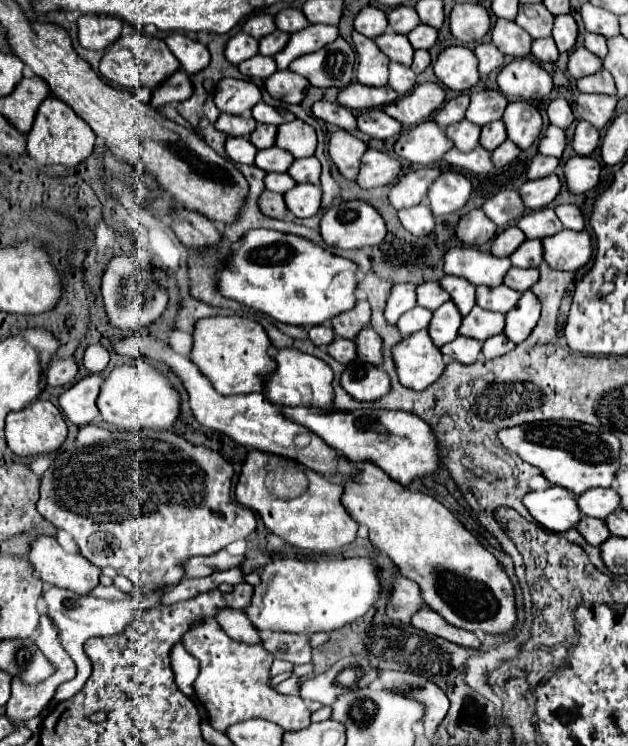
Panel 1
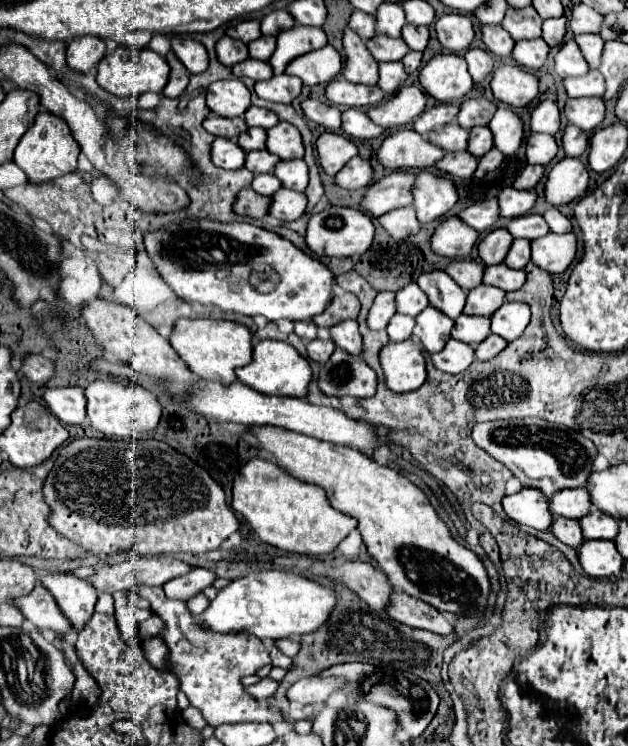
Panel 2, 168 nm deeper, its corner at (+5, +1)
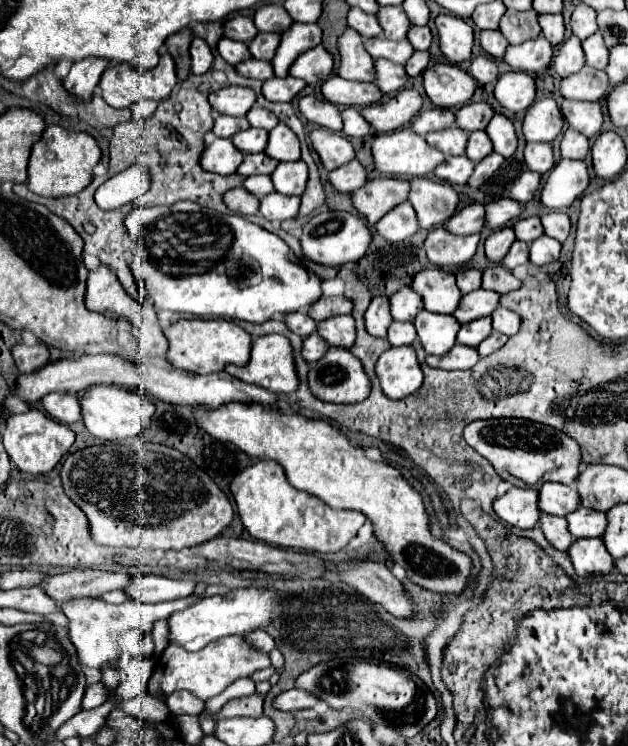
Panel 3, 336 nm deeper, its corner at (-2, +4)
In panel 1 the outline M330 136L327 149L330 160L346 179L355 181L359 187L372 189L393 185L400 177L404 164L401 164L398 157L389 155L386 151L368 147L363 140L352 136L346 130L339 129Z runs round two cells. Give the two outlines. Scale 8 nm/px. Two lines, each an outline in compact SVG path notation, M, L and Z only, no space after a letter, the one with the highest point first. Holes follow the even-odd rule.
M342 129L330 136L327 149L330 160L346 179L356 180L368 144Z
M368 147L354 181L364 189L393 185L404 168L404 164L401 163L398 157L389 155L386 151Z

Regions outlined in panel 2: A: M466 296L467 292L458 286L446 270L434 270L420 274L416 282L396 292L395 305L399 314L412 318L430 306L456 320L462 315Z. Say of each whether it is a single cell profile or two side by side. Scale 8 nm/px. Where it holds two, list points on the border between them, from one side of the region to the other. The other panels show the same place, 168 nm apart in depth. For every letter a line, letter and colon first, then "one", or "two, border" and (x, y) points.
A: two, border (415, 282), (425, 294), (429, 305)

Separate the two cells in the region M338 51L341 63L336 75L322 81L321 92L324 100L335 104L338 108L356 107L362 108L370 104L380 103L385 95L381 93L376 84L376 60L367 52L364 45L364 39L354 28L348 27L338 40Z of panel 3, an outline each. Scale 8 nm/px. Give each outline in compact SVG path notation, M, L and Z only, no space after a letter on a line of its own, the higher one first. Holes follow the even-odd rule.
M348 27L338 40L341 63L336 75L345 80L376 83L376 60L367 52L364 39L354 28Z
M335 74L322 81L320 91L324 100L328 100L338 108L362 108L380 103L385 98L376 83L345 80L342 76Z

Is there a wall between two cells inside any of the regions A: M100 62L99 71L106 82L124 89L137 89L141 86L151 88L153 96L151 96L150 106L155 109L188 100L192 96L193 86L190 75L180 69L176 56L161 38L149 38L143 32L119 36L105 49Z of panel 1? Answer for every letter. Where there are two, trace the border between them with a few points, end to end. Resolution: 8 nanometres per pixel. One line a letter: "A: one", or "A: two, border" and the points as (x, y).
A: two, border (179, 69), (165, 78), (151, 88)

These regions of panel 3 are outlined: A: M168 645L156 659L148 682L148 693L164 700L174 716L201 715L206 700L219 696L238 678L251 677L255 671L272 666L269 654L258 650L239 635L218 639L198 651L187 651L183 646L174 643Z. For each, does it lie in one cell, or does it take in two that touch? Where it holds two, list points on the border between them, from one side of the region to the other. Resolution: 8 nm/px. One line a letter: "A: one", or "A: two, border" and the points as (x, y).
A: two, border (165, 700), (173, 691), (186, 689), (203, 703)

